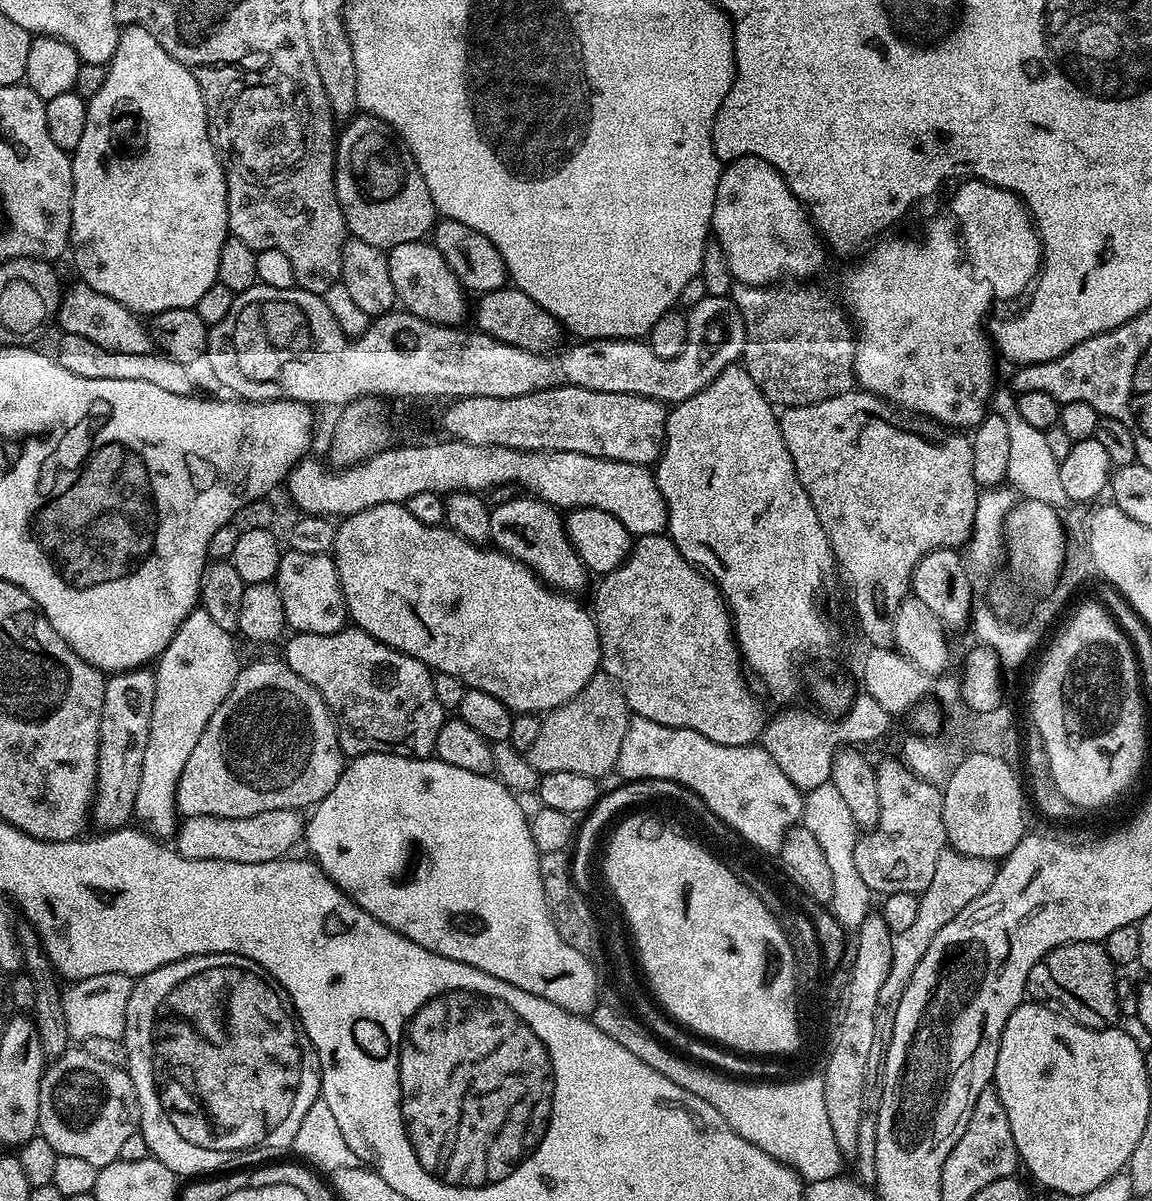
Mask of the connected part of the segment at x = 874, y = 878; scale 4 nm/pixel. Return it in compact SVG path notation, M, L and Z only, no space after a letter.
M903 759L875 765L878 778L878 822L854 846L854 863L873 894L919 894L934 879L938 854L946 851L948 835L942 822L944 793L933 781L916 776Z

